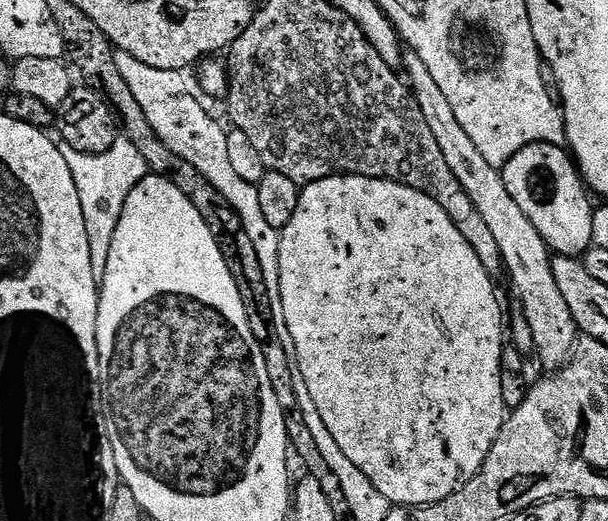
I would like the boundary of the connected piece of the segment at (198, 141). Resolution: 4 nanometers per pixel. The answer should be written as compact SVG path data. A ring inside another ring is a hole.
M123 51L119 53L119 66L134 97L140 102L155 137L162 139L180 159L187 160L202 175L199 177L205 183L222 191L224 198L228 198L228 202L240 214L242 225L246 227L247 232L269 233L271 227L264 218L262 199L258 197L258 189L253 183L249 184L234 169L228 134L221 122L214 118L200 102L201 97L195 92L196 80L194 76L191 76L191 71L152 67L131 55L130 52Z

